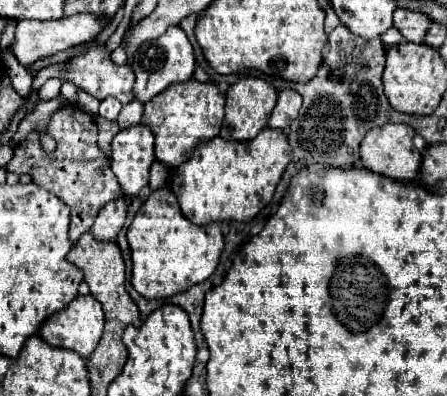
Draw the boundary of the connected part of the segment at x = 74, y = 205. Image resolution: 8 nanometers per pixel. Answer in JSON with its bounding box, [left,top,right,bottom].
[6,107,122,243]

